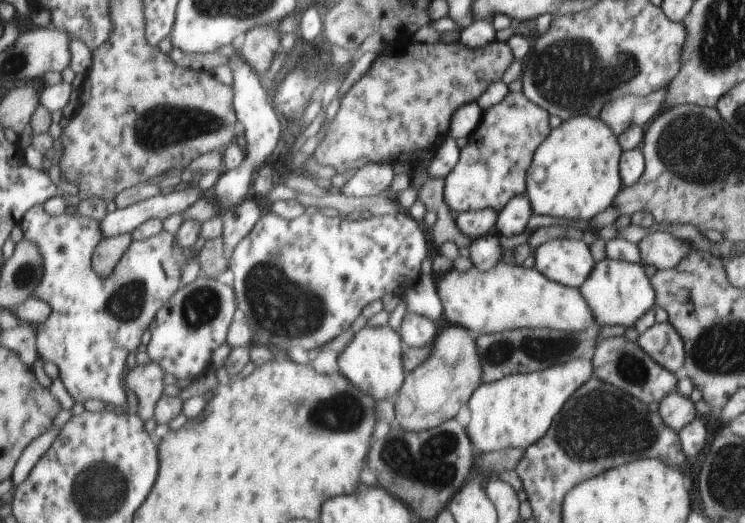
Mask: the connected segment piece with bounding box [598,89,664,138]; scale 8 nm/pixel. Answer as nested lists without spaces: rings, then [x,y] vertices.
[[[663,89],[644,96],[628,95],[615,98],[615,101],[607,102],[607,105],[603,106],[598,118],[617,138],[631,126],[647,126],[657,114],[662,112],[663,100]]]

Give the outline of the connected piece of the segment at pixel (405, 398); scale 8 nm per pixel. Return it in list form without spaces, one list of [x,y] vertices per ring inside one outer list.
[[[458,325],[445,328],[430,345],[430,356],[408,374],[407,383],[399,390],[394,401],[395,423],[403,431],[420,432],[453,419],[467,398],[478,389],[481,377],[475,351],[476,335]]]

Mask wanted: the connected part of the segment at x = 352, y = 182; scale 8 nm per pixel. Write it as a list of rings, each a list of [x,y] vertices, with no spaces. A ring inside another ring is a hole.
[[[368,163],[357,168],[339,189],[346,197],[368,197],[386,192],[394,173],[391,164]]]

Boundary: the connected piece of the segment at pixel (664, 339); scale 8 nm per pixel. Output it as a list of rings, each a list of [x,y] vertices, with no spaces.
[[[666,321],[653,324],[635,342],[658,366],[671,373],[681,373],[684,367],[684,342]]]

